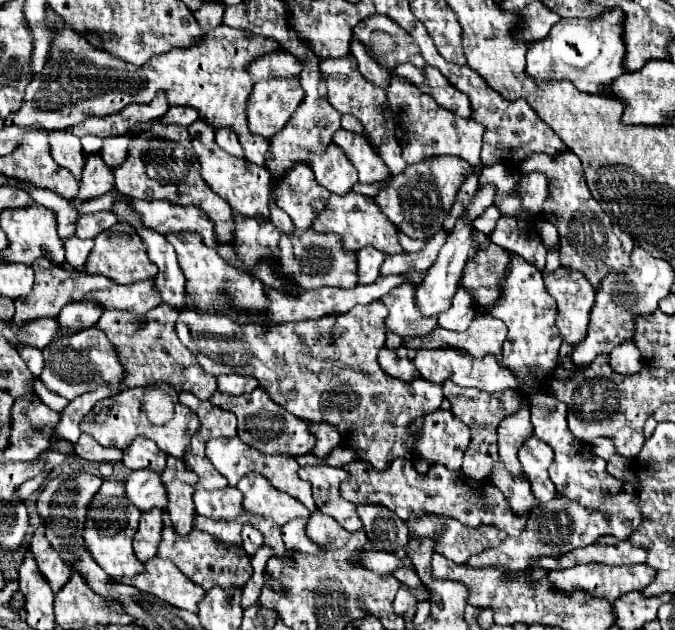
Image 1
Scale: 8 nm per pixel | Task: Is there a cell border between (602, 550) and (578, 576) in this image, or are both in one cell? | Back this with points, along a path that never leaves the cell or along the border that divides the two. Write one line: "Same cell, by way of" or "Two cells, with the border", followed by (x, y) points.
Two cells, with the border (548, 572), (562, 571), (568, 568), (573, 568), (574, 566), (577, 566), (581, 563), (596, 563), (612, 566), (646, 564)

